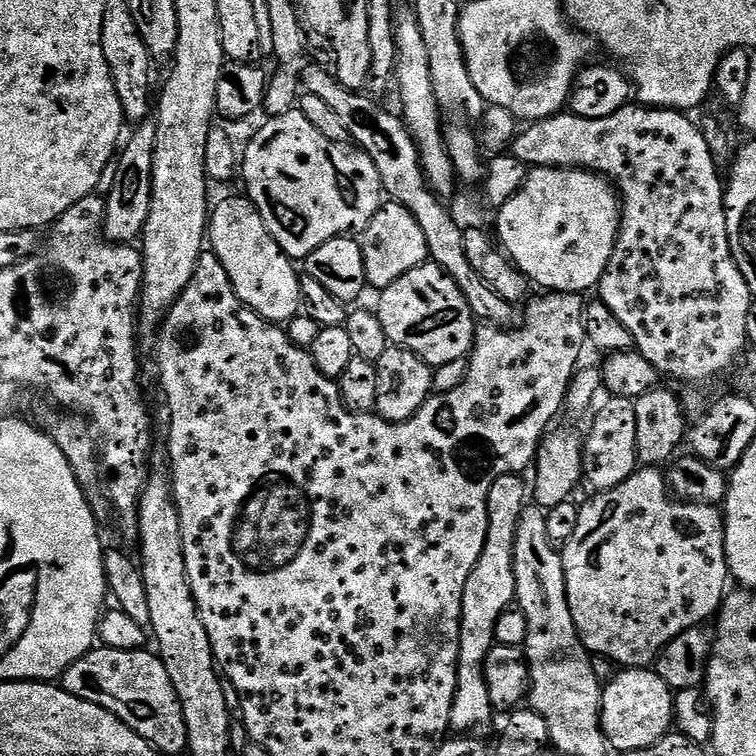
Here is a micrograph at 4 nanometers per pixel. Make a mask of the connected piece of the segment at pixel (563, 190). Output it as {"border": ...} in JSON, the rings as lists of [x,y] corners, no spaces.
{"border":[[[536,166],[529,171],[524,185],[505,204],[499,205],[494,232],[513,264],[533,285],[541,284],[544,287],[541,289],[548,292],[588,294],[599,285],[610,254],[614,254],[621,211],[620,197],[611,180],[582,168]]]}

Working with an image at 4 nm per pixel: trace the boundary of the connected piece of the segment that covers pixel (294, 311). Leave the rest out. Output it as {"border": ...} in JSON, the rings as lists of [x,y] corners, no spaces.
{"border":[[[247,195],[228,196],[217,204],[215,201],[208,217],[206,240],[218,262],[222,262],[236,297],[245,306],[277,326],[287,325],[288,321],[301,315],[301,273],[296,273],[297,265],[285,254],[282,246],[278,246],[262,214]]]}

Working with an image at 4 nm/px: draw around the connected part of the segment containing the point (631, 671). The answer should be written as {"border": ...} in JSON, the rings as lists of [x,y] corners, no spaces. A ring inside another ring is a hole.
{"border":[[[651,667],[625,668],[617,671],[612,681],[603,685],[600,721],[604,736],[613,749],[624,754],[654,746],[674,728],[674,690],[662,682]]]}

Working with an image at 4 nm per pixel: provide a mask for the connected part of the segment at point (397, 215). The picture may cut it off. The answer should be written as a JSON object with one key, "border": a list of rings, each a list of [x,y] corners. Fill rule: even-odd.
{"border":[[[395,202],[381,203],[374,218],[359,233],[360,249],[362,250],[362,262],[366,262],[367,287],[369,289],[382,290],[402,274],[410,274],[418,266],[429,263],[430,257],[426,246],[426,234],[422,234],[422,226],[418,226],[418,218],[406,210],[406,206]]]}

